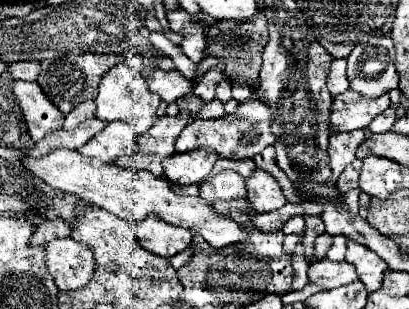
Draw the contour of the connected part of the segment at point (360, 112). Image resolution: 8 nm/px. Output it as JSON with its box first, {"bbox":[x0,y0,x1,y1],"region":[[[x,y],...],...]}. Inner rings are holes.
{"bbox":[329,92,391,132],"region":[[[343,92],[333,98],[331,114],[329,114],[329,132],[351,132],[351,130],[365,130],[375,116],[379,116],[385,108],[389,108],[391,100],[389,94],[381,98],[369,100],[359,96],[357,92]]]}

